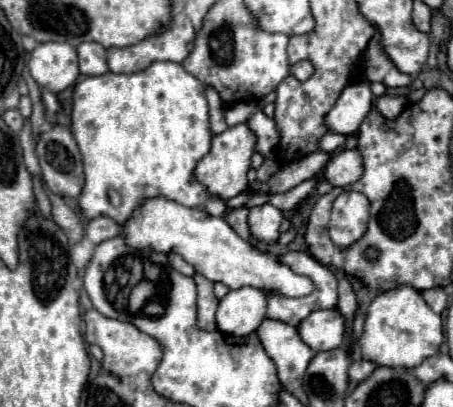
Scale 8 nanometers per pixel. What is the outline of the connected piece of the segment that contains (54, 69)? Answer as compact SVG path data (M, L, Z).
M40 43L30 53L30 75L34 81L50 89L52 93L60 93L66 87L74 85L80 71L78 71L78 57L76 49L66 43Z

